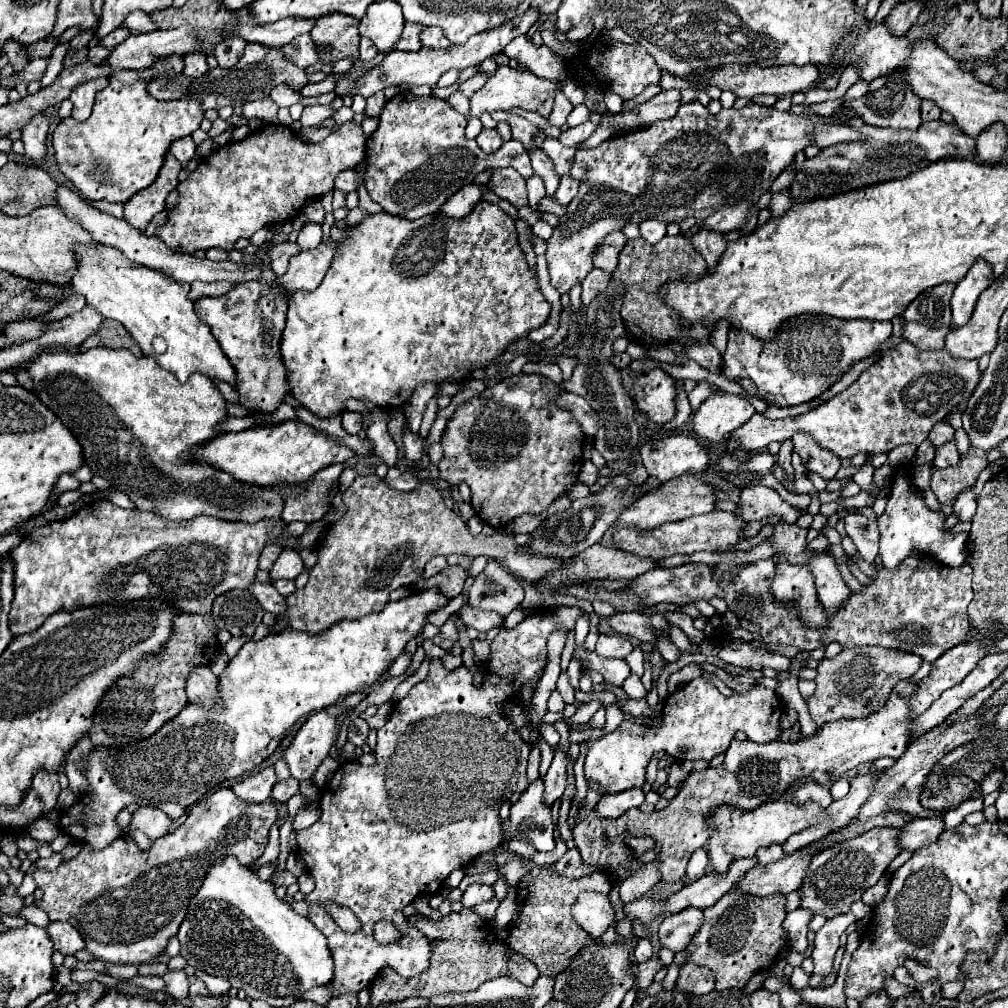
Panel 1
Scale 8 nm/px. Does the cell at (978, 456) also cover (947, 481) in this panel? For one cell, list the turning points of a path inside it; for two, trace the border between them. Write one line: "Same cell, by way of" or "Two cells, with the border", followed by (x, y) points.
Same cell, by way of (966, 471)

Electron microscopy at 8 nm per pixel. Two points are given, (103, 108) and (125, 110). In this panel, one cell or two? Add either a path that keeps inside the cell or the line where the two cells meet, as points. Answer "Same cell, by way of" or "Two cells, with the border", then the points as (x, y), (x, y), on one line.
Same cell, by way of (124, 104)

